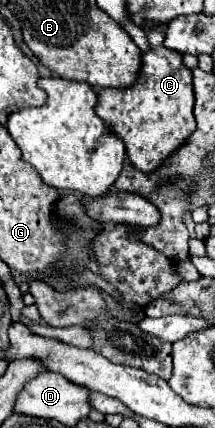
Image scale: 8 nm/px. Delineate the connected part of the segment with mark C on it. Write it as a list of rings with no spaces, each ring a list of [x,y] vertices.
[[[147,21],[145,25],[149,51],[141,55],[141,71],[129,87],[99,89],[97,115],[111,125],[113,133],[123,139],[127,159],[139,171],[153,171],[167,155],[171,155],[193,131],[193,73],[183,65],[183,55],[163,45],[165,31],[159,23]]]

